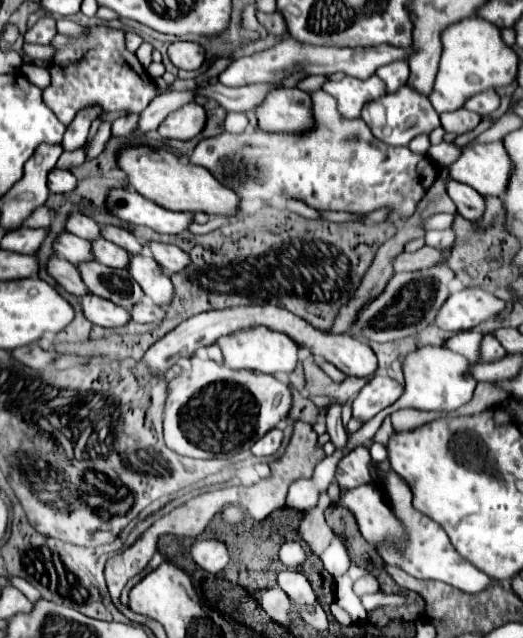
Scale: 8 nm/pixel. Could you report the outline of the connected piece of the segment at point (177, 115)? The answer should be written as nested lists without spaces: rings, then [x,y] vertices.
[[[191,101],[179,111],[171,113],[163,121],[163,127],[159,127],[159,135],[163,139],[185,139],[187,141],[203,131],[205,121],[207,121],[205,109],[199,103]]]

